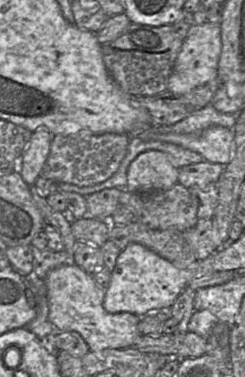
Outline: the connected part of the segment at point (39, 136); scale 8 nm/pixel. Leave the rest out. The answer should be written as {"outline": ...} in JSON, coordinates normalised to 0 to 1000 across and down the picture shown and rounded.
{"outline":[[[196,345],[131,350],[127,371],[90,406],[90,451],[82,459],[114,491],[135,491],[171,462],[220,361]]]}

